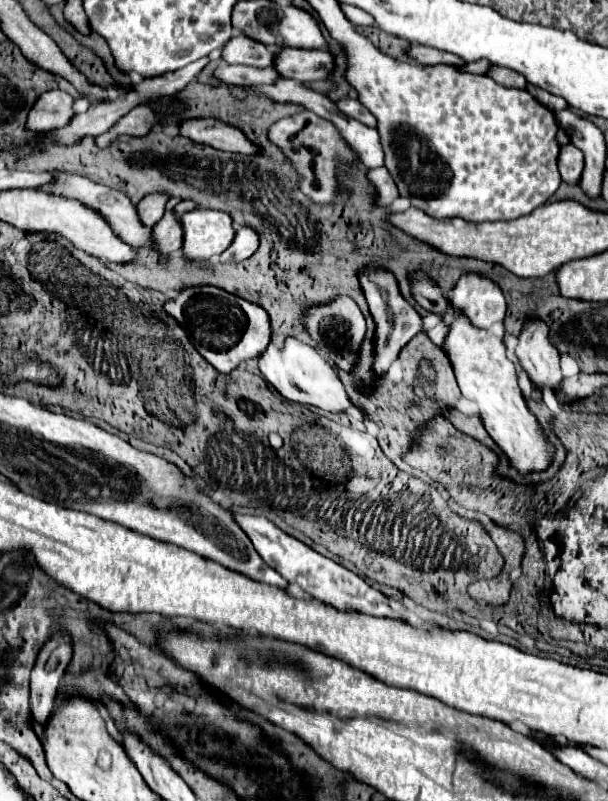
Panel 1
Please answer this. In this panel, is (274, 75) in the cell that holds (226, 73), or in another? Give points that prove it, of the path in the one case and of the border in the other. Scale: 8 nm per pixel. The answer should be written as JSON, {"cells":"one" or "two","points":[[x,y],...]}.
{"cells":"one","points":[[250,71]]}

